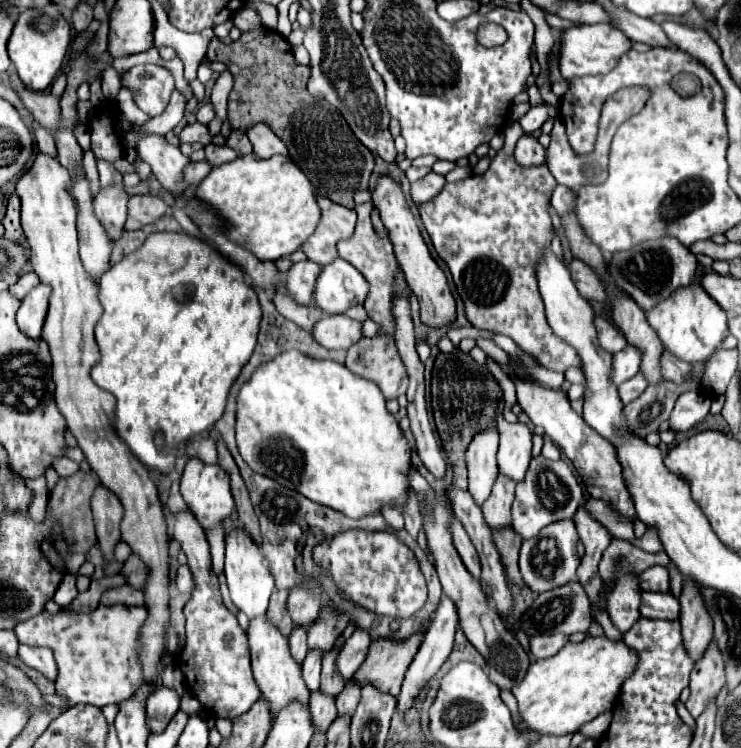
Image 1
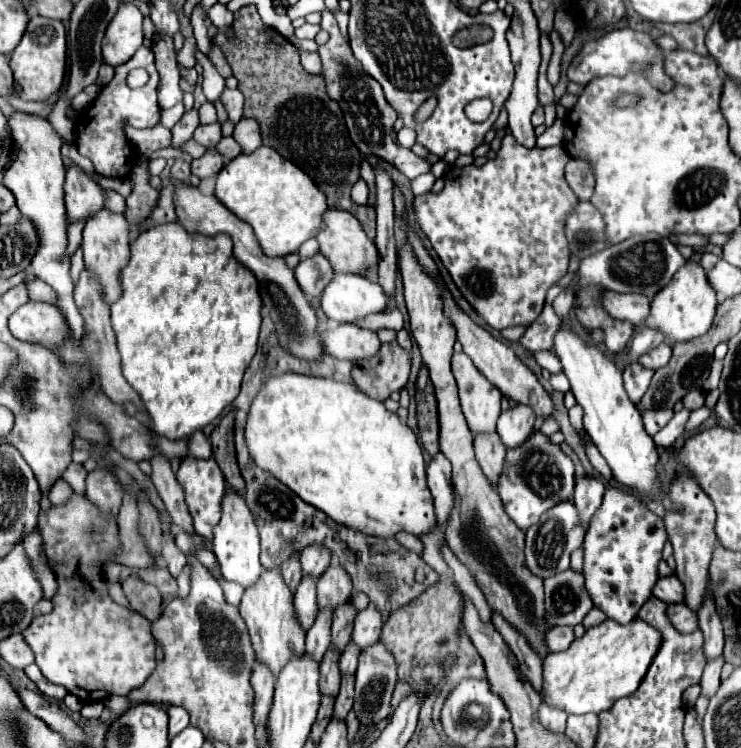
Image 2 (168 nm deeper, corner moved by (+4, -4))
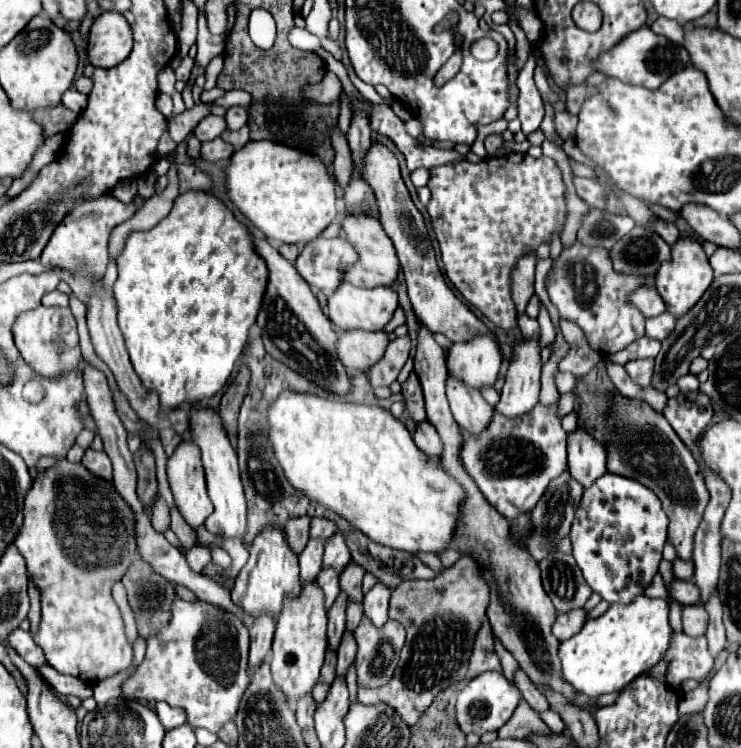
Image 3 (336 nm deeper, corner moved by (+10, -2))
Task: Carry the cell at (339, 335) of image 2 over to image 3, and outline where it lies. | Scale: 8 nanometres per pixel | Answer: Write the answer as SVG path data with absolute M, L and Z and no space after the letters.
M348 330L340 334L338 340L338 358L344 362L350 372L366 372L374 366L388 346L386 332L366 332L366 330Z

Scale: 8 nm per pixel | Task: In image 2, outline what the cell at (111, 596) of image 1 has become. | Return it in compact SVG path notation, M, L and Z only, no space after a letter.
M128 578L124 584L124 594L130 602L130 608L146 616L148 620L156 620L160 616L160 606L162 606L162 594L158 592L156 586L142 584L136 578Z

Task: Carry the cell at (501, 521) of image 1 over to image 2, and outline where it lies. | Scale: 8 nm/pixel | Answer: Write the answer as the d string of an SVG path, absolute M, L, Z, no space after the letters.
M498 434L480 436L480 440L474 442L474 450L484 476L492 486L496 486L504 472L504 458L506 458L506 452L504 452L504 446L500 444Z

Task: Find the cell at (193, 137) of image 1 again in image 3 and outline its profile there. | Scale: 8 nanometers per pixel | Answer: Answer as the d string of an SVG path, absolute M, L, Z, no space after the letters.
M206 116L196 128L194 128L194 134L200 142L206 142L206 140L212 140L212 138L218 138L222 132L226 130L226 122L224 118L220 116Z

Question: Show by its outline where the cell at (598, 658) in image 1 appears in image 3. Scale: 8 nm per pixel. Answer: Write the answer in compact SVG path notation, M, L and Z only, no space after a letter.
M636 596L630 604L612 604L602 616L592 618L584 628L560 644L560 660L564 678L580 696L598 698L628 686L640 674L652 670L668 650L672 640L668 622L668 602L662 598Z

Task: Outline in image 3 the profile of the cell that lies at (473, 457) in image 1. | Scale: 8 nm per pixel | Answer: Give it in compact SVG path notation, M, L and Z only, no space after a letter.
M476 334L462 344L452 344L448 352L450 372L476 390L496 382L500 362L498 342L488 334Z

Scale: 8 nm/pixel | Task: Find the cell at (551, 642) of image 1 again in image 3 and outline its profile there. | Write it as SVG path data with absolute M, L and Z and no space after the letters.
M578 608L578 610L568 610L564 614L558 614L556 618L556 624L552 628L554 636L558 640L568 640L572 638L574 634L578 634L586 622L586 610L584 608Z

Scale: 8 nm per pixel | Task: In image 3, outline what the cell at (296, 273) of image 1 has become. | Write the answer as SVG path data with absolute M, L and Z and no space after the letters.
M316 238L304 246L296 260L300 276L322 292L336 290L344 280L344 268L358 262L356 248L344 238Z

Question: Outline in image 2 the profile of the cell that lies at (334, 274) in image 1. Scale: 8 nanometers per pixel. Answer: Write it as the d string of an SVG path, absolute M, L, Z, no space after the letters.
M334 274L322 292L322 310L336 322L354 322L386 308L388 296L380 284L362 274Z

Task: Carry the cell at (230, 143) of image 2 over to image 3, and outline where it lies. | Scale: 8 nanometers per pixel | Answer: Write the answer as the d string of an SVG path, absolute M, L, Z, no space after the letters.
M246 124L246 126L242 126L242 128L236 130L236 132L232 132L232 130L224 130L224 132L222 132L222 140L230 142L230 144L236 146L236 148L242 148L242 146L250 140L250 126Z

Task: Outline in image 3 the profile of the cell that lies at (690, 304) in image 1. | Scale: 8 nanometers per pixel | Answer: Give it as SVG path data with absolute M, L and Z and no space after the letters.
M678 238L678 242L672 246L672 260L662 262L656 274L656 290L668 304L668 312L676 314L676 318L686 314L686 310L690 310L690 306L698 302L698 298L702 296L702 292L706 292L710 282L712 282L712 266L708 262L702 244L696 238Z

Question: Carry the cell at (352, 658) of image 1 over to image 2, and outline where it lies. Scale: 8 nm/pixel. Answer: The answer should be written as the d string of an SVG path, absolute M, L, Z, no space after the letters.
M370 604L366 610L358 612L354 620L354 630L352 630L352 642L358 646L358 650L366 650L368 646L378 642L382 630L382 616L380 612Z

